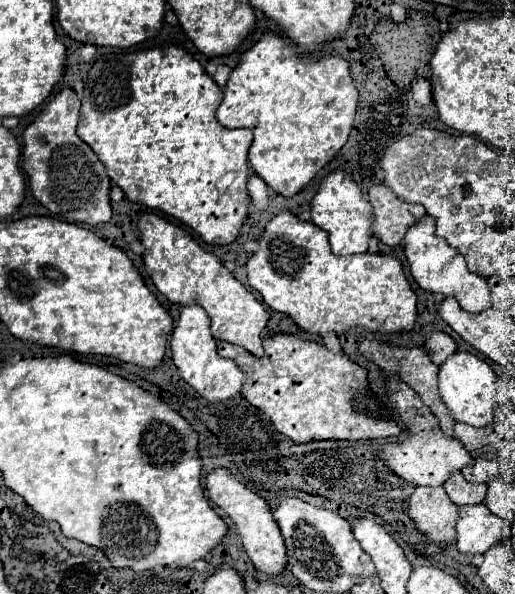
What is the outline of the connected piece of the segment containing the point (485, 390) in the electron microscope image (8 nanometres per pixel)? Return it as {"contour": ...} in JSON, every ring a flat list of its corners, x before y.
{"contour":[[456,350,452,356,438,366,438,390,442,402,446,404,450,416,456,422,466,422,472,426,488,426,494,420,496,406,496,374,494,370,470,352]]}

